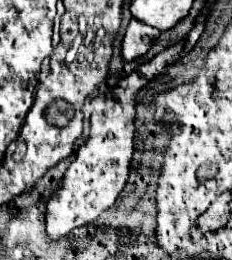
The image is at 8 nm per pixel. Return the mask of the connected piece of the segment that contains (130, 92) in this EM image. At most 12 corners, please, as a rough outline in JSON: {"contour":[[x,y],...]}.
{"contour":[[139,71],[91,99],[89,139],[47,205],[63,239],[127,183]]}

